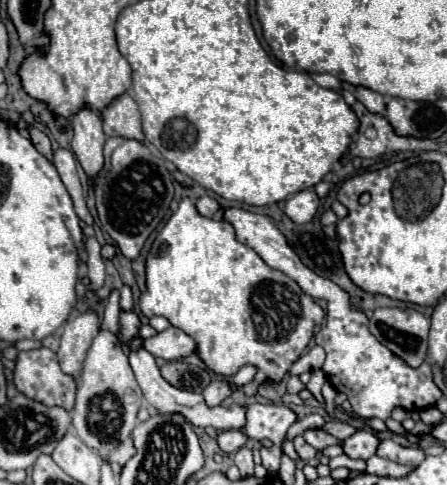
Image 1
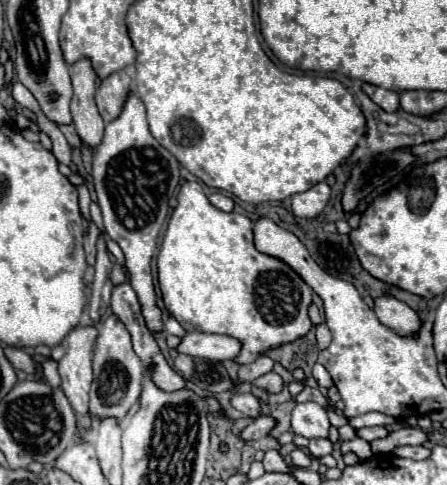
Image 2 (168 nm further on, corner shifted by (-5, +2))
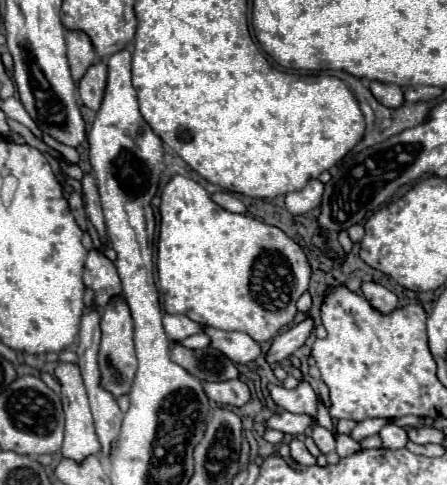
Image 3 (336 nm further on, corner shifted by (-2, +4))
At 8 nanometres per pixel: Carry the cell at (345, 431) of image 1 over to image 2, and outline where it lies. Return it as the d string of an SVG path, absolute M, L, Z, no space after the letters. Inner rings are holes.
M371 426L371 428L361 428L361 430L357 430L357 434L359 434L359 438L363 438L363 440L367 440L367 442L373 442L373 440L385 438L385 436L389 434L389 430L383 428L383 426Z

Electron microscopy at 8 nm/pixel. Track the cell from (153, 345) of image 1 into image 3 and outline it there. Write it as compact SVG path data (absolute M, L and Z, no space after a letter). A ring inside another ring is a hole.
M204 328L210 336L210 346L226 354L236 364L248 364L260 356L260 344L244 332L226 332L218 328Z

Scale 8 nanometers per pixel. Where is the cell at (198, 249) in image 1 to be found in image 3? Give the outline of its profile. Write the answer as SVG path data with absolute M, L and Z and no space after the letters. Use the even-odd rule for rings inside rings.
M174 176L160 204L160 240L158 240L158 282L168 314L182 314L202 326L220 330L238 330L254 342L272 340L284 326L296 318L296 300L308 290L310 266L302 248L282 230L260 222L250 214L234 214L210 200L210 194L192 178Z

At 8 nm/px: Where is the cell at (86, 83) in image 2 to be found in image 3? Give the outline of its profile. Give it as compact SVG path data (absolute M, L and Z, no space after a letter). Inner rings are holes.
M66 32L66 46L68 46L68 62L74 82L80 82L88 68L96 62L96 52L92 48L90 38L84 32Z

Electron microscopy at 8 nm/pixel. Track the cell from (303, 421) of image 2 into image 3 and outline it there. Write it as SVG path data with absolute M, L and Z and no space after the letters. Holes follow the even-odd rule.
M300 382L296 390L286 390L282 386L270 386L270 396L278 406L292 414L306 414L316 418L318 414L318 400L314 398L314 390L308 382Z

